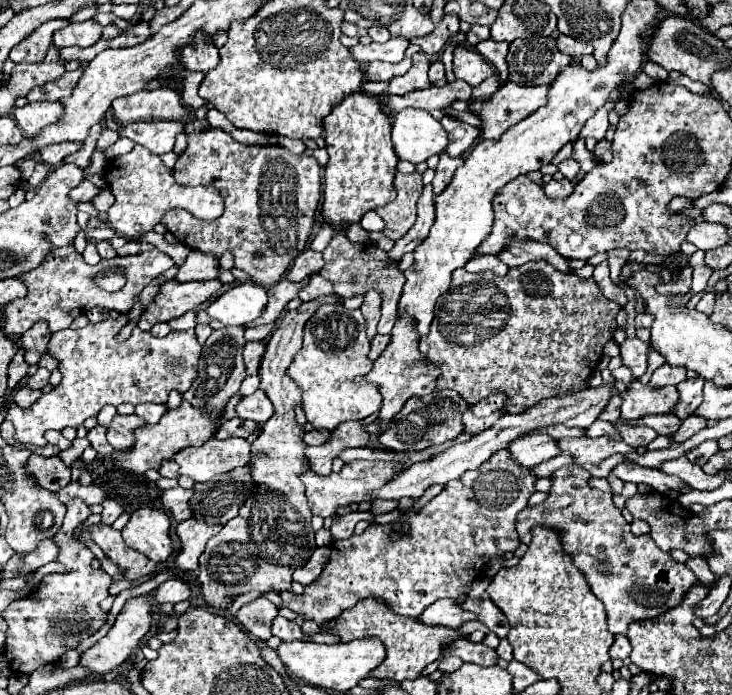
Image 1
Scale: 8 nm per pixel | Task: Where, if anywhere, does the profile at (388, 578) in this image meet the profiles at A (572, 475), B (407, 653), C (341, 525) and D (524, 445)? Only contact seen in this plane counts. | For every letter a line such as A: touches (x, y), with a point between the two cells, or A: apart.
A: touches (515, 523)
B: touches (374, 597)
C: touches (343, 538)
D: touches (517, 461)

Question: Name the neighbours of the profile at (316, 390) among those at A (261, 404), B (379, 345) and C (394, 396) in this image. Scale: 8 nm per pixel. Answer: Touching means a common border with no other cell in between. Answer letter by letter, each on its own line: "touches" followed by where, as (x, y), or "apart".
A: apart
B: touches (368, 352)
C: touches (374, 384)

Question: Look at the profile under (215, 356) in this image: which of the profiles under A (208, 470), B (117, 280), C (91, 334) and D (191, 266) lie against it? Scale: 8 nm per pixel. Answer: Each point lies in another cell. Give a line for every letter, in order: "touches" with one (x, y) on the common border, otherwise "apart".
A: apart
B: apart
C: touches (197, 370)
D: apart

